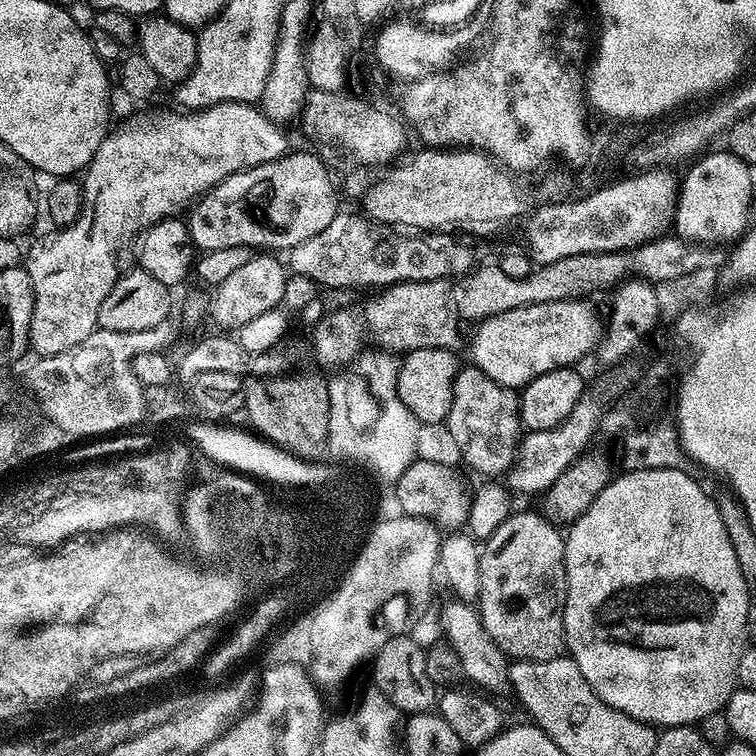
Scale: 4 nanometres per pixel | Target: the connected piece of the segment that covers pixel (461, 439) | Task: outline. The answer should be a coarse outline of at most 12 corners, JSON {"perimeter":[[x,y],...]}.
{"perimeter":[[475,366],[456,373],[446,427],[481,477],[507,473],[520,398]]}

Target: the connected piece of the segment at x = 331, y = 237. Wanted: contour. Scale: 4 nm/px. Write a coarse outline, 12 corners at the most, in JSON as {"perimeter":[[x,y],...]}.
{"perimeter":[[338,212],[289,249],[317,287],[382,290],[476,266],[457,237]]}

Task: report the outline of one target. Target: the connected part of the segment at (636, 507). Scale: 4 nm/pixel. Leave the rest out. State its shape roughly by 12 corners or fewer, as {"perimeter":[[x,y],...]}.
{"perimeter":[[683,467],[564,536],[567,655],[644,724],[723,712],[748,591]]}

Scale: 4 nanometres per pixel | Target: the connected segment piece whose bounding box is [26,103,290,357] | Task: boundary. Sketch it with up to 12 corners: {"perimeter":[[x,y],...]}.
{"perimeter":[[215,104],[109,131],[70,227],[27,249],[37,357],[98,328],[134,241],[283,127]]}

